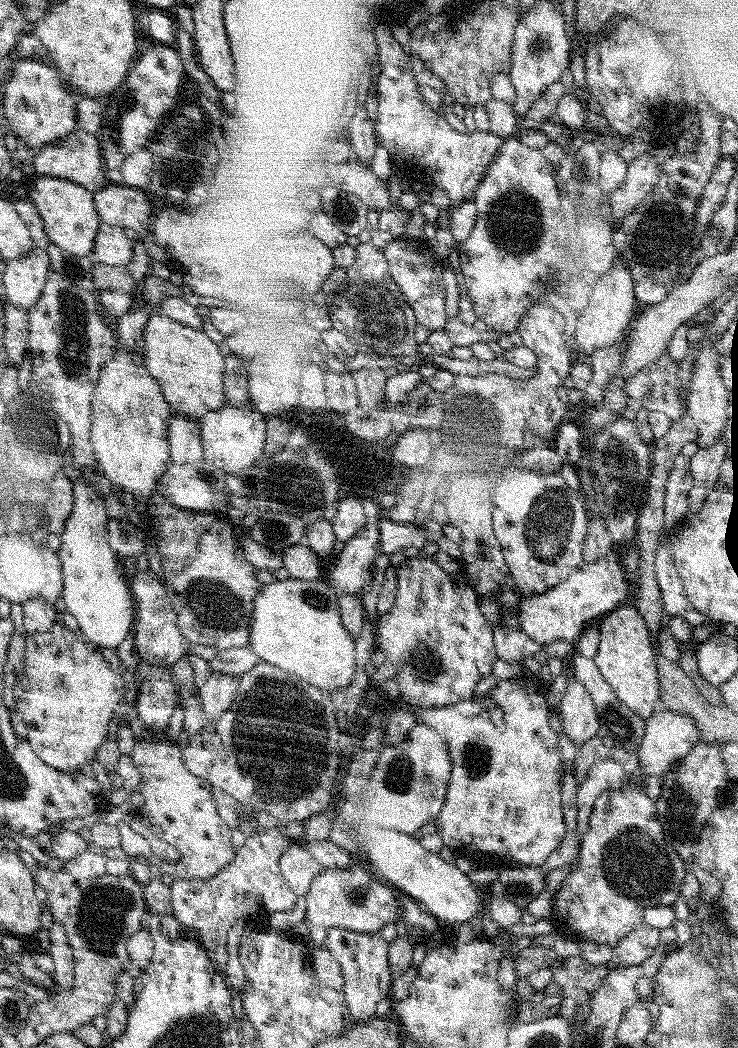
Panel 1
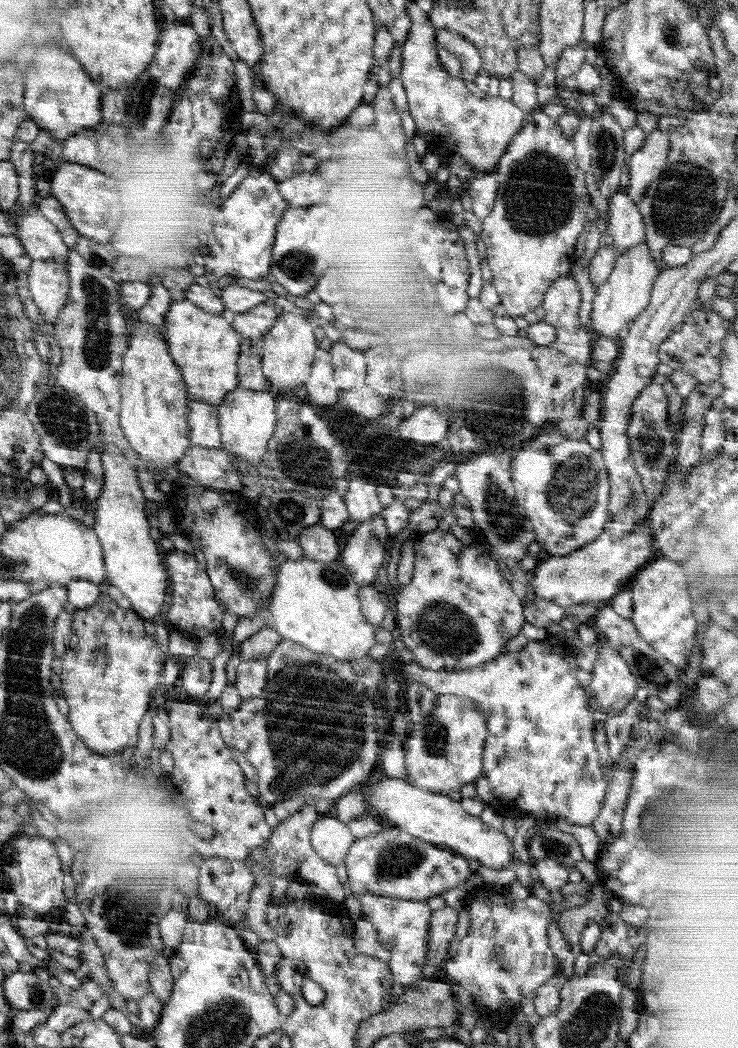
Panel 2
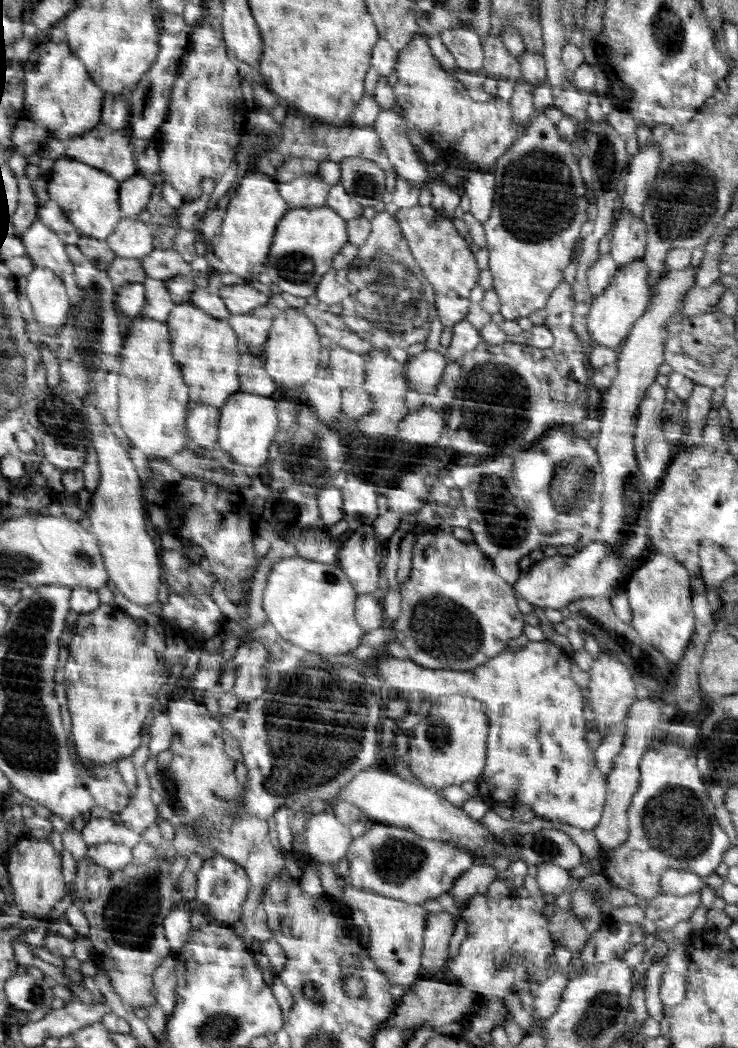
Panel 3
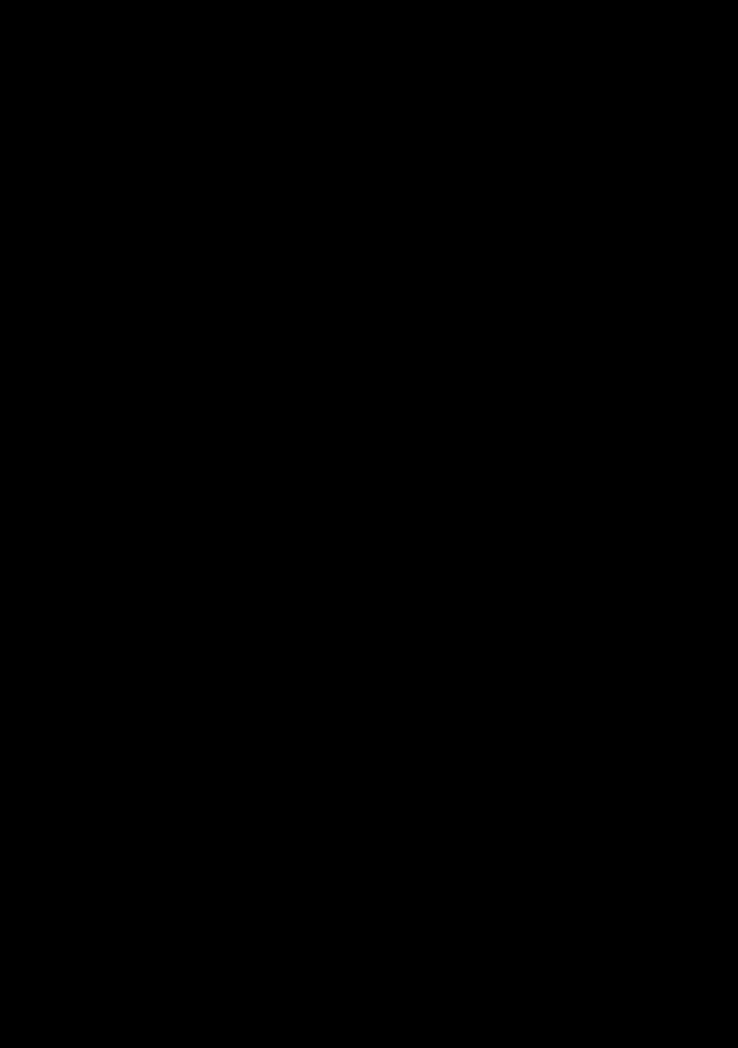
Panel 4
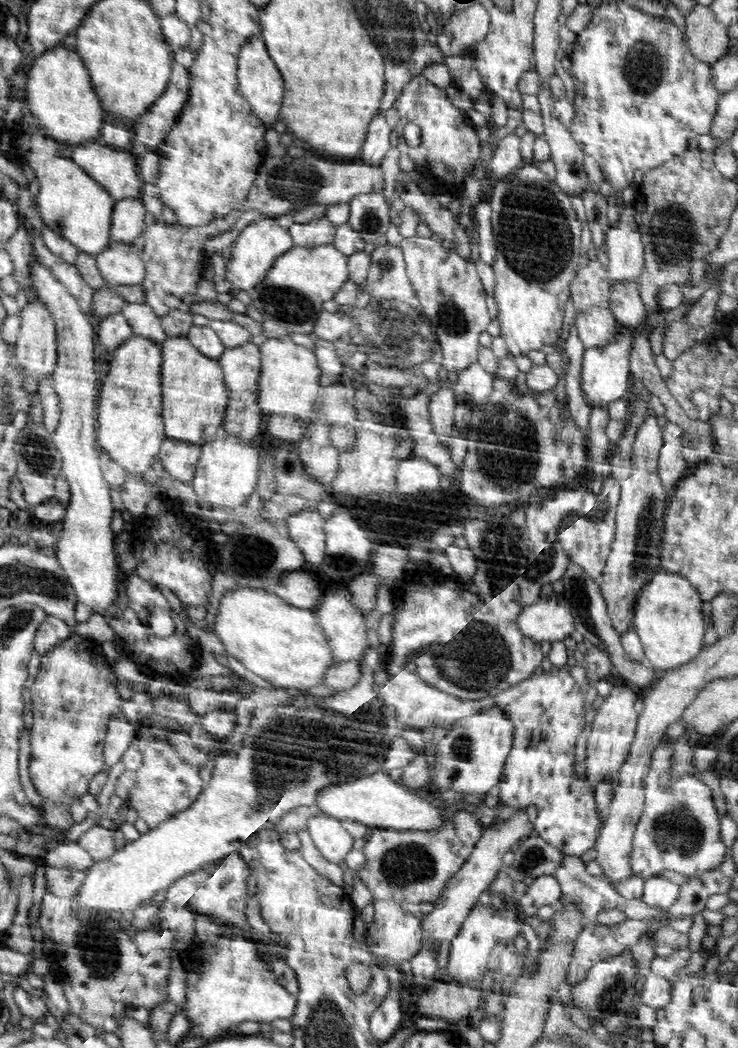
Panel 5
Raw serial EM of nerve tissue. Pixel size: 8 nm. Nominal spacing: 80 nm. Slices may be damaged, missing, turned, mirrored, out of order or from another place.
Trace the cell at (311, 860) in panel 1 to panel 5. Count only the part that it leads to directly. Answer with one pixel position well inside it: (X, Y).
(329, 834)

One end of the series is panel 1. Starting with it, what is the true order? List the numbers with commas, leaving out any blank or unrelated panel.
1, 2, 3, 5

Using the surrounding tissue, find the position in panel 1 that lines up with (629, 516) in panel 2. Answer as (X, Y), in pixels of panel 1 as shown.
(597, 557)

